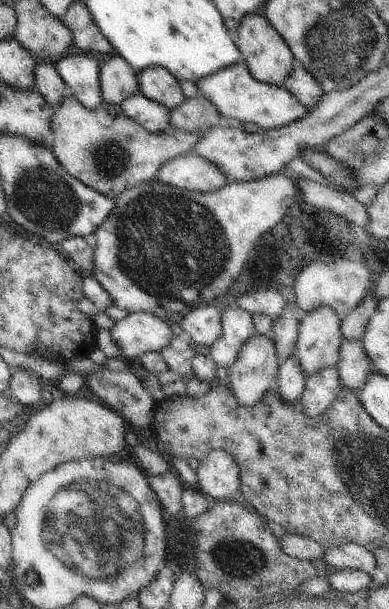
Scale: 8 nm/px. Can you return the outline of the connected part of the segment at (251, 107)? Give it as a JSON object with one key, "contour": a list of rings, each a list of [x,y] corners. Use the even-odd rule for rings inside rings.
{"contour":[[[244,60],[203,78],[196,85],[199,96],[210,99],[221,115],[233,118],[240,123],[254,122],[260,130],[285,127],[303,119],[312,111],[283,86],[256,80]]]}

